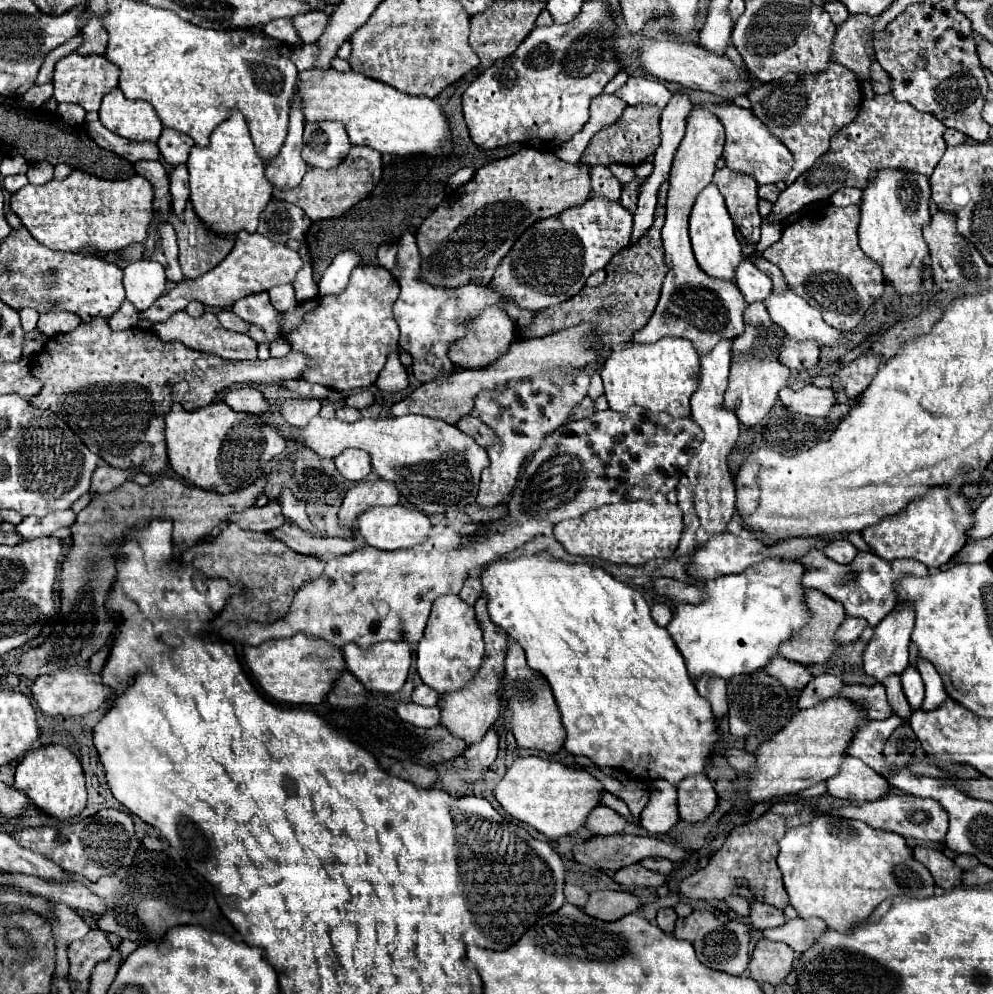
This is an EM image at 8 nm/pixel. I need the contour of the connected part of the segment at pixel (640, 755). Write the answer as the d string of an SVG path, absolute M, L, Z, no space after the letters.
M547 551L539 553L539 555L523 555L515 561L495 561L491 565L487 565L481 573L479 579L483 583L483 593L487 597L487 607L489 607L489 615L491 621L499 627L503 627L511 639L515 639L525 655L527 655L527 663L531 669L537 669L541 675L545 675L545 679L551 685L551 691L555 695L555 701L559 705L559 713L561 713L561 721L563 727L567 729L567 739L565 739L565 749L573 755L585 755L587 759L591 759L595 765L599 767L613 767L625 775L629 775L631 779L639 779L639 781L655 781L655 779L665 779L671 785L679 785L681 779L689 777L689 775L697 775L697 773L705 773L705 769L711 763L711 753L715 743L721 739L717 725L715 725L715 715L711 711L709 701L705 701L697 689L695 683L689 679L687 667L685 667L685 659L681 657L677 645L673 645L673 639L669 637L667 629L659 627L649 613L649 605L643 599L643 595L613 579L609 573L605 573L599 567L593 565L571 565L571 563L563 563L557 561L553 557L549 557Z

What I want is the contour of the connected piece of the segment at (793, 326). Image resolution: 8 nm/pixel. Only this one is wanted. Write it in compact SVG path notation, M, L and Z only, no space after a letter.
M787 291L787 293L771 293L769 295L769 301L765 301L765 307L769 309L769 315L771 319L789 335L793 337L795 341L815 341L819 347L835 347L837 341L839 341L839 331L833 329L831 325L827 325L819 313L819 309L811 307L809 303L805 303L801 297L797 297L793 291Z

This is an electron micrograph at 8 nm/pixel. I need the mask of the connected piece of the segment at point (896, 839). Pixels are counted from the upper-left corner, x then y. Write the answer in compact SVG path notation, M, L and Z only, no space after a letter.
M817 815L815 821L809 825L801 825L789 829L787 835L779 843L781 851L777 855L777 865L783 873L783 883L789 893L791 905L797 909L799 917L819 917L823 919L829 929L849 933L853 925L861 925L873 913L873 909L883 903L887 897L895 895L909 895L909 897L931 897L935 895L935 881L925 865L921 865L913 857L913 847L905 841L905 837L873 829L863 821L833 817L833 815Z

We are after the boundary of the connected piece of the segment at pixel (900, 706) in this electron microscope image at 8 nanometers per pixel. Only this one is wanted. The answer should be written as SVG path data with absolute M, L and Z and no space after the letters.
M889 675L889 677L885 677L885 689L887 689L887 697L889 697L889 701L891 701L891 705L893 705L893 711L897 713L897 715L901 715L901 717L909 717L911 715L911 707L909 707L909 703L907 703L907 697L905 697L905 693L903 693L903 687L901 687L901 677L899 675Z

